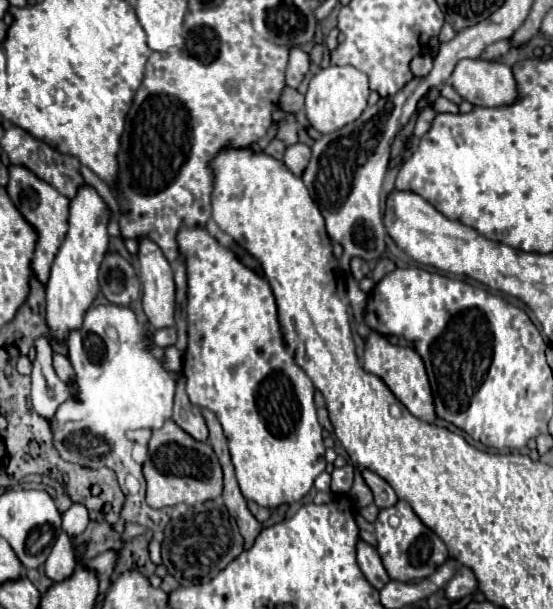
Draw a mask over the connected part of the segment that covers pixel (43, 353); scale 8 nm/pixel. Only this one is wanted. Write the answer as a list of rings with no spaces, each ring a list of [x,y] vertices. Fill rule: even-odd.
[[[46,337],[34,341],[36,359],[32,369],[32,405],[40,417],[54,421],[56,409],[68,399],[68,387],[58,379],[52,367],[52,347]]]

